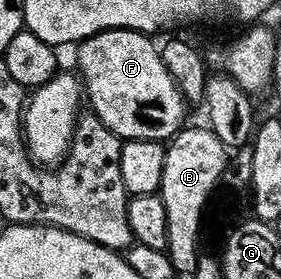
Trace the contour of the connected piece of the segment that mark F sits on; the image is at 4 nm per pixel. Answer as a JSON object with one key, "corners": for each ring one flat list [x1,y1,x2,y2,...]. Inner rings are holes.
{"corners":[[102,30,93,36,89,36,84,42,78,43,79,50,79,70,77,69,78,77,81,79,82,89,85,91,85,98,91,101,90,109,102,120,105,128,109,128,118,138,130,140,153,140,154,142,163,142,170,140,179,133,183,122,183,106,185,107,185,99,183,94,177,88,177,84,173,80,173,76,169,76,169,72,163,63,163,56,158,45,154,46,152,39,141,33,140,30]]}

